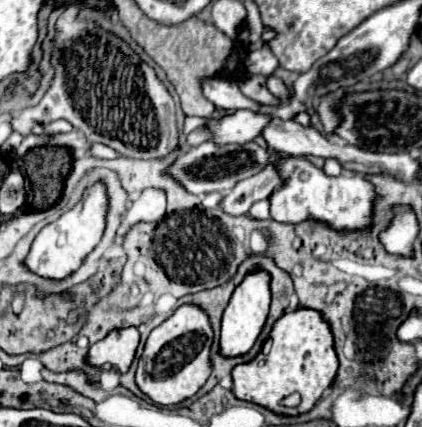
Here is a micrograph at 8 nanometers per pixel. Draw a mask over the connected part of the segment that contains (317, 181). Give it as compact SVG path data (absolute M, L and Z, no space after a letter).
M281 157L275 161L279 171L279 189L269 195L271 219L277 223L299 225L303 221L321 223L339 233L367 231L373 225L373 209L379 199L375 185L361 173L345 171L341 177L329 177L307 157Z

